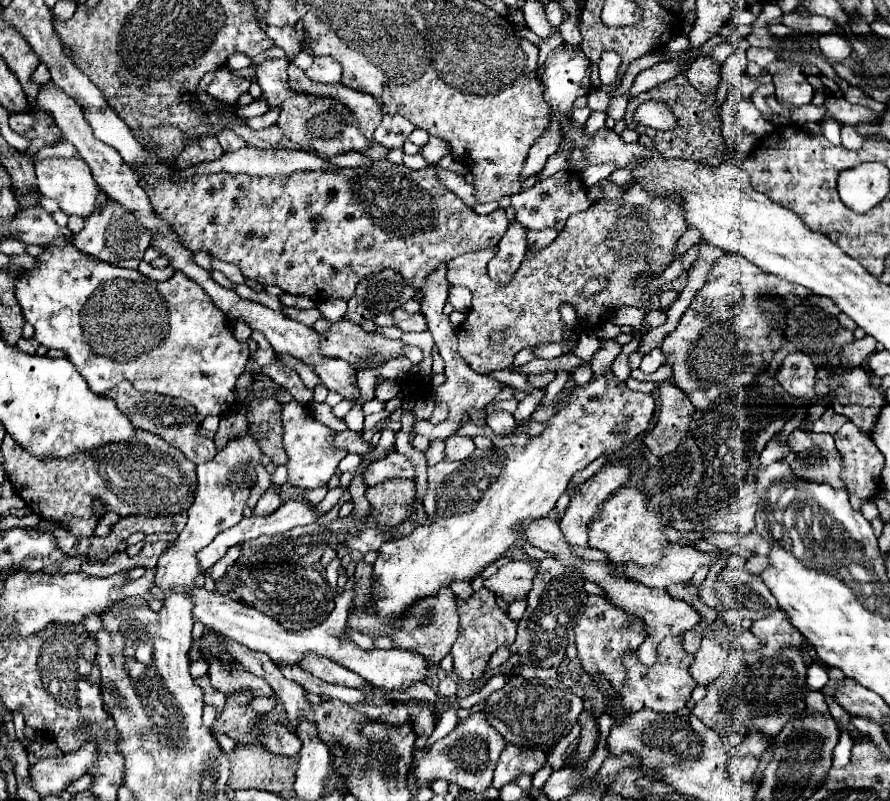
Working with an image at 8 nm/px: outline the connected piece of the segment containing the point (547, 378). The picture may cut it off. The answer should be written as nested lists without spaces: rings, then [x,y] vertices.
[[[544,372],[544,374],[530,374],[526,376],[526,380],[534,386],[534,388],[546,388],[552,380],[554,380],[554,372]]]

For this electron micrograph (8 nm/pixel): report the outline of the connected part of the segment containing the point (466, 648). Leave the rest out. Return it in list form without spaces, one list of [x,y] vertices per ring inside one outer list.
[[[482,588],[474,592],[468,600],[456,598],[458,604],[458,614],[460,614],[460,628],[458,628],[458,640],[452,646],[452,658],[454,658],[454,674],[468,682],[474,684],[478,682],[492,658],[492,654],[500,646],[510,646],[516,640],[516,624],[514,620],[496,604],[494,592]]]

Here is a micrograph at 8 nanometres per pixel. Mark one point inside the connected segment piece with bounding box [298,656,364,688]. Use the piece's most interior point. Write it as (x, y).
(322, 668)

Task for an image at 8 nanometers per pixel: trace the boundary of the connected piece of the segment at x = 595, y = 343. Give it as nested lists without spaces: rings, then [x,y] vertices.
[[[582,332],[573,352],[583,360],[591,360],[600,347],[600,339],[594,333]]]

